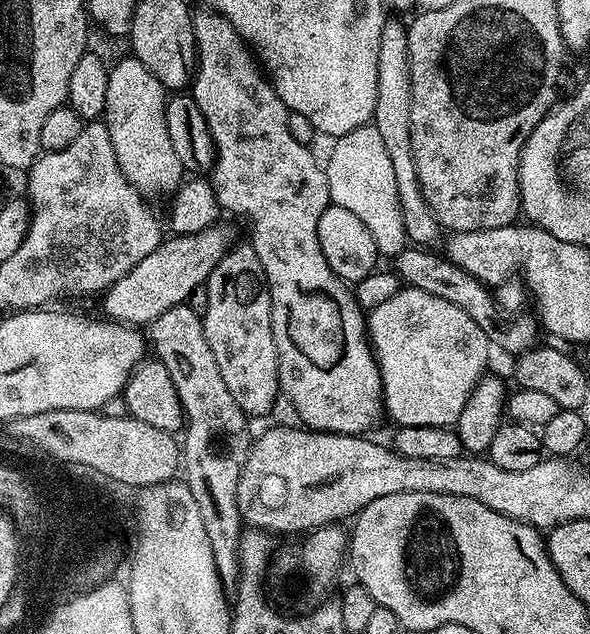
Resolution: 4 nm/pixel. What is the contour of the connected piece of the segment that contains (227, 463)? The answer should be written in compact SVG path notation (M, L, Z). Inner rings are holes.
M176 305L150 321L147 341L152 356L167 367L167 375L171 375L181 404L185 438L179 441L179 465L183 483L198 508L222 586L234 588L238 579L238 539L243 532L237 491L239 475L251 444L250 422L231 399L231 393L215 367L215 357L207 347L204 320L191 311L191 307Z

